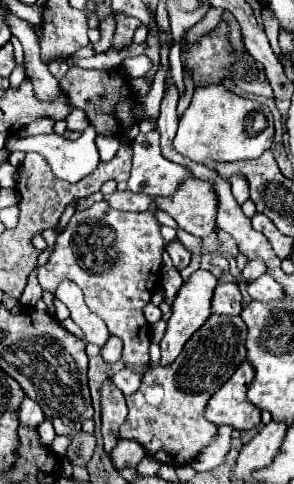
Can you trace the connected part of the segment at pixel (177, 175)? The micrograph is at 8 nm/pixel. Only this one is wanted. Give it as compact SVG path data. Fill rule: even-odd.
M158 130L138 134L132 140L134 162L132 176L128 180L128 190L142 192L148 196L170 196L184 178L190 176L186 166L170 162L162 156Z

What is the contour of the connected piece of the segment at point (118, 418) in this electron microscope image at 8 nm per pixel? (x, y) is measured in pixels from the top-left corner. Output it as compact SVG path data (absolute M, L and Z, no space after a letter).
M108 380L102 384L102 434L104 434L104 450L112 452L116 446L118 426L126 420L126 402L124 394L112 386Z

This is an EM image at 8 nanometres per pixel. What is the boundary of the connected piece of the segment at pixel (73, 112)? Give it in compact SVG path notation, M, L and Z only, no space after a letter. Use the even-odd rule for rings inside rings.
M70 104L70 114L66 116L66 124L68 124L70 132L84 132L90 122L88 122L84 110L78 110L74 104Z

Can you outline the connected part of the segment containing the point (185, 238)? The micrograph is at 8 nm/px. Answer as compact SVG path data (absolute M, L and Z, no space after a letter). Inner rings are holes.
M178 228L177 229L177 238L184 244L184 246L189 250L191 253L191 263L181 270L180 274L183 279L183 283L188 280L188 278L196 272L200 268L200 262L201 262L201 246L202 246L202 238L197 238L187 232L185 232L183 229Z

